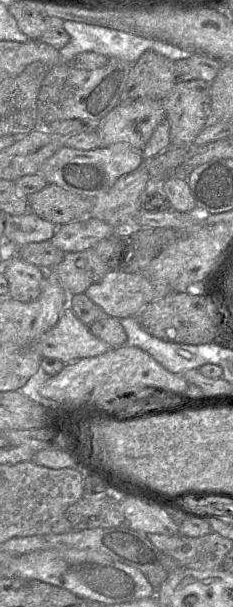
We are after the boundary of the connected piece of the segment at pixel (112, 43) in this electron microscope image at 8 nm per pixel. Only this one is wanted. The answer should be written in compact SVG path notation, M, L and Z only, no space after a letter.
M64 21L63 27L70 35L70 41L67 43L67 45L59 50L63 62L70 62L78 54L86 51L99 53L109 58L116 57L130 64L137 61L143 53L148 51L158 53L172 61L187 59L195 55L193 52L183 51L169 43L164 43L158 39L146 38L108 27L75 21Z

